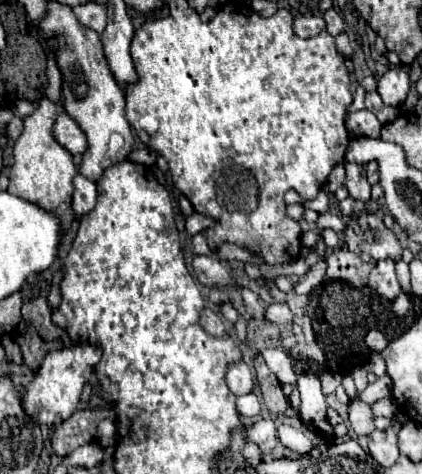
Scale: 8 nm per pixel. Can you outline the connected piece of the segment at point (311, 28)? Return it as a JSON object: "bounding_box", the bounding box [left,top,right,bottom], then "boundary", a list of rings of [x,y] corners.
{"bounding_box":[294,16,326,38],"boundary":[[[296,16],[294,18],[294,34],[300,38],[312,38],[324,30],[326,22],[322,16]]]}

